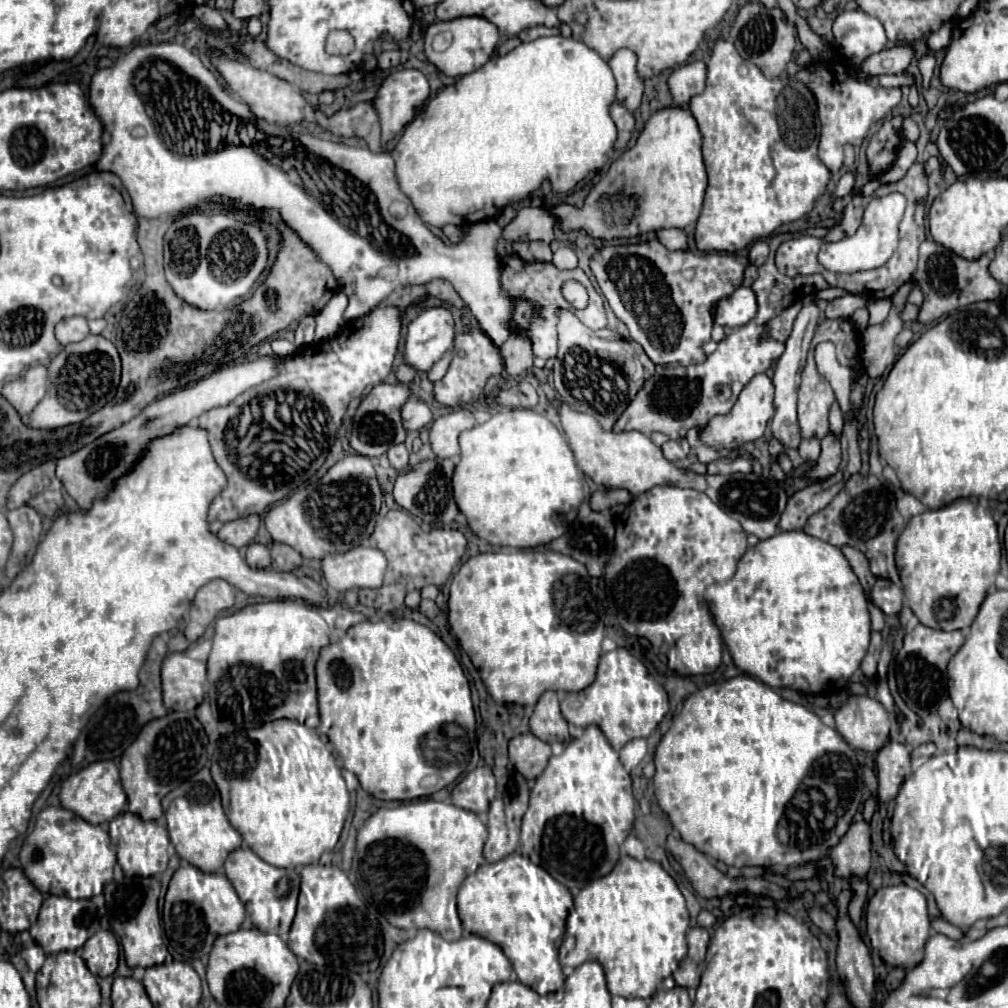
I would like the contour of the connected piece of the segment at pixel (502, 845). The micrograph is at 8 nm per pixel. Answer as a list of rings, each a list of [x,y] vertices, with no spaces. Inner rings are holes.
[[[492,802],[488,812],[488,840],[484,844],[484,858],[488,862],[498,862],[500,858],[512,854],[520,842],[520,824],[508,818],[502,802]]]

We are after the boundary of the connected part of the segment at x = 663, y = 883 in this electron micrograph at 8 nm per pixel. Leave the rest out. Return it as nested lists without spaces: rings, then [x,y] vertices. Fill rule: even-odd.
[[[620,856],[620,862],[610,874],[590,882],[574,898],[574,907],[566,920],[564,939],[558,949],[558,959],[562,968],[566,964],[572,964],[567,967],[576,968],[588,960],[598,960],[604,968],[610,994],[624,998],[650,998],[662,980],[672,974],[672,966],[686,958],[688,924],[690,914],[686,910],[686,900],[674,878],[654,860]]]

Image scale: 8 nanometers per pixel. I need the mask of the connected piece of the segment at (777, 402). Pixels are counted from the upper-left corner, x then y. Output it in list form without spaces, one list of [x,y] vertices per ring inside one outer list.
[[[814,294],[804,298],[804,306],[802,306],[802,312],[798,314],[798,320],[794,322],[794,330],[790,334],[790,340],[786,340],[786,350],[784,354],[778,358],[776,362],[776,370],[774,370],[774,418],[770,422],[770,428],[772,428],[772,434],[778,442],[784,444],[784,448],[798,448],[800,446],[800,426],[798,426],[798,416],[796,416],[796,392],[798,392],[798,384],[800,384],[800,374],[802,374],[802,368],[806,364],[806,354],[808,354],[808,348],[810,348],[810,340],[814,336],[814,330],[816,330],[816,324],[818,324],[818,306],[814,302]]]

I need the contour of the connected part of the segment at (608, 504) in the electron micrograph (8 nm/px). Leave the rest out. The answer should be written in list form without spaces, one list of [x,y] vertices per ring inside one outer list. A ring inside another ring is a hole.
[[[598,488],[590,498],[590,508],[596,512],[604,512],[618,504],[626,506],[630,500],[632,500],[632,496],[624,488]]]

